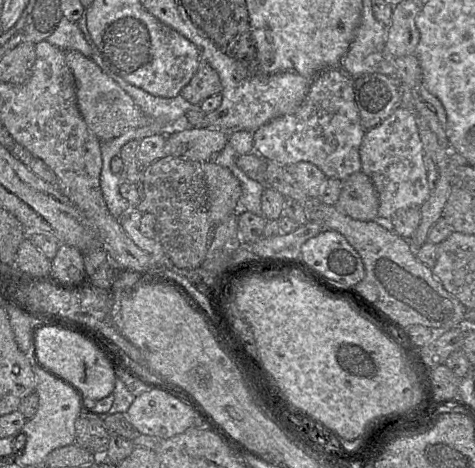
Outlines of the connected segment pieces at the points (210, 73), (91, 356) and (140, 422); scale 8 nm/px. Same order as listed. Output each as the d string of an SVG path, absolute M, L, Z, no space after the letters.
M204 60L190 82L182 88L181 97L193 106L199 106L206 98L220 94L222 85L217 72Z
M47 326L34 335L36 360L81 390L86 399L100 400L112 394L118 366L94 339L66 328Z
M157 388L138 395L125 414L140 434L159 439L184 433L193 427L195 420L190 406Z

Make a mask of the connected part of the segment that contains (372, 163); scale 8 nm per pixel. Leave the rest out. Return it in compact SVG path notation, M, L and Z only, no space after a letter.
M397 108L387 119L385 119L382 123L380 123L378 126L376 126L373 129L370 129L366 131L361 146L359 150L360 154L360 161L361 161L361 171L366 174L373 182L378 199L379 199L379 208L378 208L378 216L384 217L386 219L390 219L394 213L403 208L408 207L421 207L422 204L427 200L429 196L429 186L427 181L427 171L424 163L424 156L423 156L423 145L420 139L420 136L418 134L418 128L417 128L417 116L414 112L410 112L407 109L404 108Z

